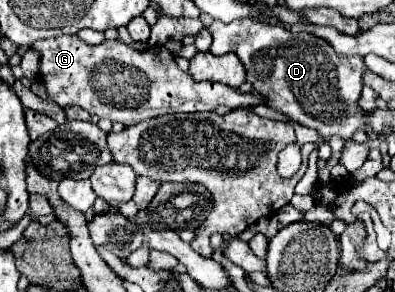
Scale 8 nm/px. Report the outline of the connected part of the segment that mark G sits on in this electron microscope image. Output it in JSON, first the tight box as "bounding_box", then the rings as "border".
{"bounding_box":[32,35,264,125],"border":[[[62,35],[54,39],[44,39],[36,41],[32,45],[42,55],[40,61],[40,75],[46,85],[48,97],[56,101],[58,105],[80,105],[86,109],[90,115],[98,115],[100,119],[110,119],[110,121],[120,121],[124,125],[140,123],[164,113],[202,113],[214,111],[219,105],[224,105],[229,109],[256,107],[264,105],[262,97],[254,93],[242,93],[240,89],[222,85],[222,83],[198,83],[190,77],[190,73],[182,73],[180,67],[176,65],[174,55],[166,47],[150,47],[146,51],[136,51],[122,41],[104,41],[100,45],[88,45],[76,35]]]}

